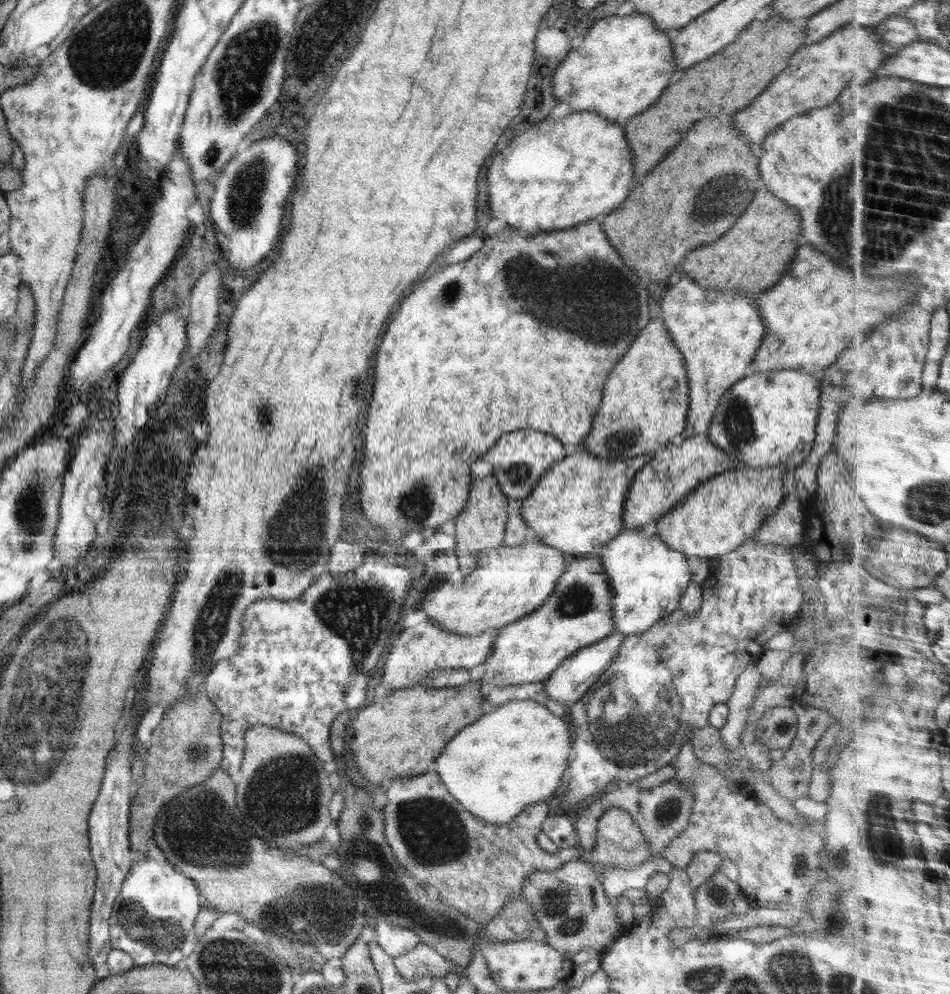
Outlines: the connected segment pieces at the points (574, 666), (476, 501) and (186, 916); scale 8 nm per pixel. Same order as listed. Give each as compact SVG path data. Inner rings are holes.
M614 632L601 641L579 648L574 654L567 656L558 665L558 668L543 681L543 688L545 688L547 696L564 704L573 703L582 698L582 695L599 679L602 673L606 672L607 666L610 666L617 657L619 646L625 636L626 634L621 632Z
M478 458L470 465L470 471L472 483L469 497L461 513L454 519L456 525L455 554L464 577L472 574L477 567L477 560L482 549L498 548L503 544L507 521L507 497L500 490L498 482L492 475L492 464L484 461L483 458Z
M148 857L137 864L131 864L130 871L128 871L121 886L120 895L116 898L114 908L112 908L108 919L112 949L118 949L129 954L133 958L135 967L183 965L199 941L195 933L194 923L202 907L202 898L198 894L198 888L196 888L194 881L178 871L172 864L168 862L160 864L160 862Z

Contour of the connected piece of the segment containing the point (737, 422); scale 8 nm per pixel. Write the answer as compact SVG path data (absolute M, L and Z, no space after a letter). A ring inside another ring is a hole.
M780 370L754 372L744 377L721 396L707 437L733 459L734 468L778 466L786 471L799 469L814 447L823 397L820 376Z

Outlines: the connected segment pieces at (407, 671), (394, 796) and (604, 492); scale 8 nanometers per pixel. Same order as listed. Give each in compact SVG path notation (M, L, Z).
M430 619L420 622L420 626L412 628L412 634L398 635L394 648L389 650L386 658L380 666L381 675L378 677L379 684L387 684L392 691L403 687L412 687L417 682L428 679L434 670L443 668L472 668L483 664L488 655L491 656L491 646L498 630L489 629L479 635L460 636L443 630Z
M426 772L416 776L407 776L406 778L396 778L390 781L390 787L386 790L387 803L383 808L383 814L386 816L384 820L384 835L386 835L386 842L390 845L396 861L400 863L408 874L412 878L416 878L422 884L428 886L428 888L433 892L433 895L437 897L438 900L447 904L448 906L453 906L457 908L460 912L463 912L468 918L471 918L477 924L485 926L488 924L496 914L505 909L510 908L510 906L521 903L523 900L522 896L522 886L524 881L529 874L536 871L548 870L553 871L558 867L564 865L566 862L572 862L572 860L579 860L580 858L585 859L585 854L580 851L576 846L567 849L559 849L557 854L548 854L538 846L536 842L536 837L541 832L542 823L546 822L548 816L548 810L550 807L546 801L535 802L524 807L522 812L519 812L514 816L512 822L508 824L502 824L502 826L494 826L494 824L482 822L480 818L476 818L469 810L466 810L449 792L439 774L436 772Z
M580 448L576 454L570 454L562 460L556 461L554 466L545 470L542 478L532 492L525 498L521 506L521 515L525 517L526 524L535 532L535 537L546 546L561 550L570 557L578 554L597 552L610 539L613 539L623 526L623 504L634 476L654 455L651 451L634 458L624 460L606 460L594 456L590 450Z

